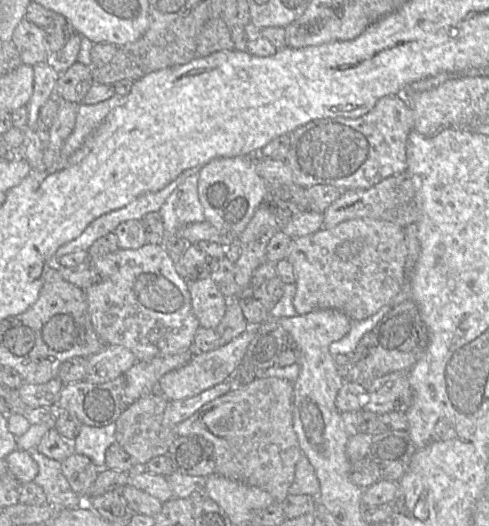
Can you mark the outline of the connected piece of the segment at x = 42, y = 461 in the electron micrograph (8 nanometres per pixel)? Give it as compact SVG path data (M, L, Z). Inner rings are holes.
M36 448L28 452L39 467L33 482L44 490L47 504L66 509L75 509L85 504L86 497L75 493L63 475L61 462L48 458Z

